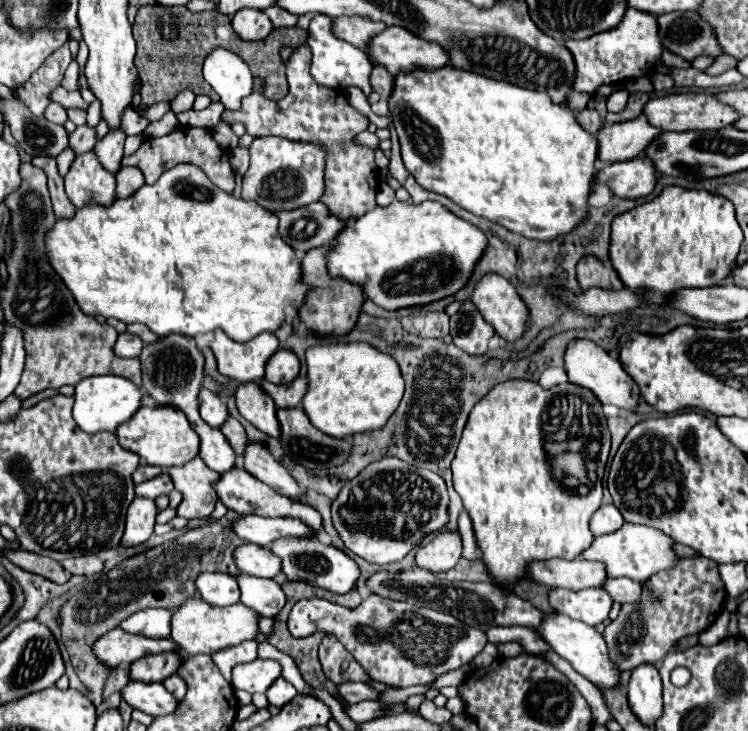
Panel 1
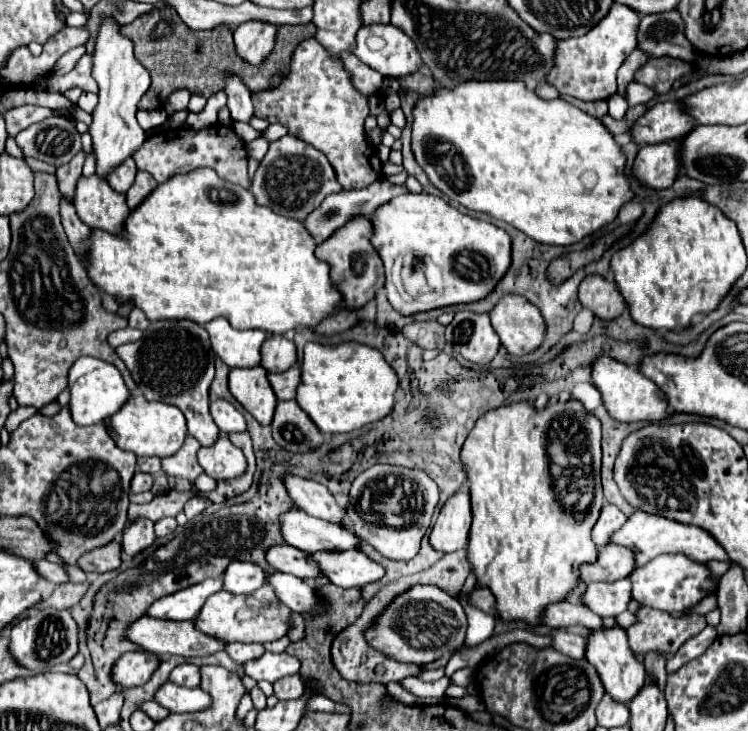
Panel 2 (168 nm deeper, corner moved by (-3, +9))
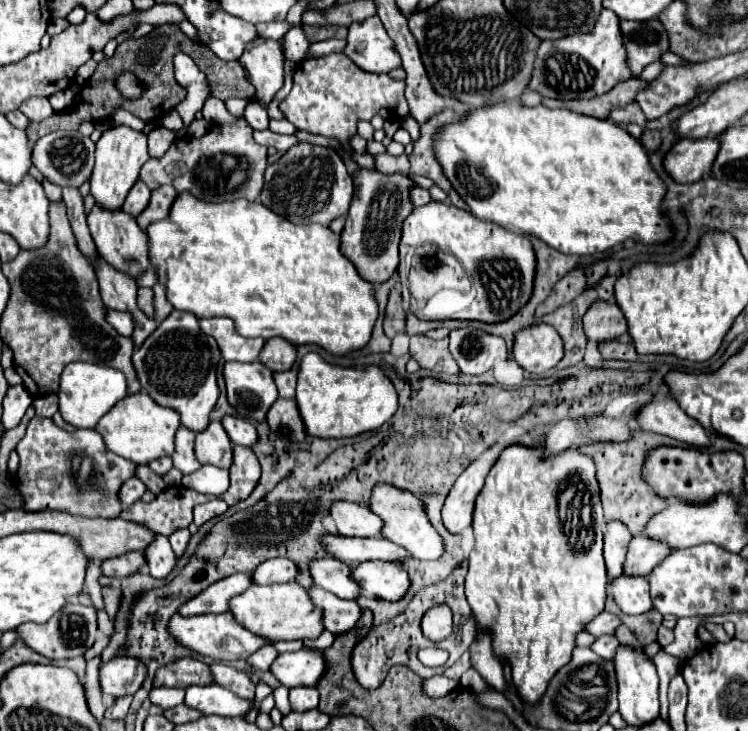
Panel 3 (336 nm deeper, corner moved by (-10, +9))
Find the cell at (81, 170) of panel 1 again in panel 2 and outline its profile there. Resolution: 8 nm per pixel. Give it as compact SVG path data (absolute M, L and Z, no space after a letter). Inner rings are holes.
M97 175L79 179L73 205L87 227L115 235L123 233L123 225L129 215L125 195L113 191L109 183Z

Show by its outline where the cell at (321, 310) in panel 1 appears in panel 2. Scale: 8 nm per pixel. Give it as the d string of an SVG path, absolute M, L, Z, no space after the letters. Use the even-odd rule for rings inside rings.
M359 215L345 223L345 227L337 229L327 241L323 241L317 247L317 257L325 259L331 265L333 283L343 293L347 309L363 307L367 301L375 297L375 293L385 283L385 273L381 271L381 257L377 255L377 249L371 245L371 233L373 233L371 217Z

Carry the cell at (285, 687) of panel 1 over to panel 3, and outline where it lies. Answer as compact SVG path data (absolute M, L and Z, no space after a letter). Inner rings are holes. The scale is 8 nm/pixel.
M292 687L290 705L294 711L308 711L318 707L318 691L314 687Z

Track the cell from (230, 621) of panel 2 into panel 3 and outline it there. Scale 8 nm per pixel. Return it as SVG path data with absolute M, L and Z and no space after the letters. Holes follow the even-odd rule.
M298 583L282 585L252 585L244 593L230 599L230 613L236 623L246 627L250 633L260 635L262 639L274 641L294 641L294 639L316 639L324 625L320 623L320 609L312 607L306 589Z

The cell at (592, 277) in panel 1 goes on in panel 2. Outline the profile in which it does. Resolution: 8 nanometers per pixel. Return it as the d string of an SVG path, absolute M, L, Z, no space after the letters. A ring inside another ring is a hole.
M597 275L587 277L579 285L579 301L603 321L613 321L625 311L625 301L617 291L617 285Z

